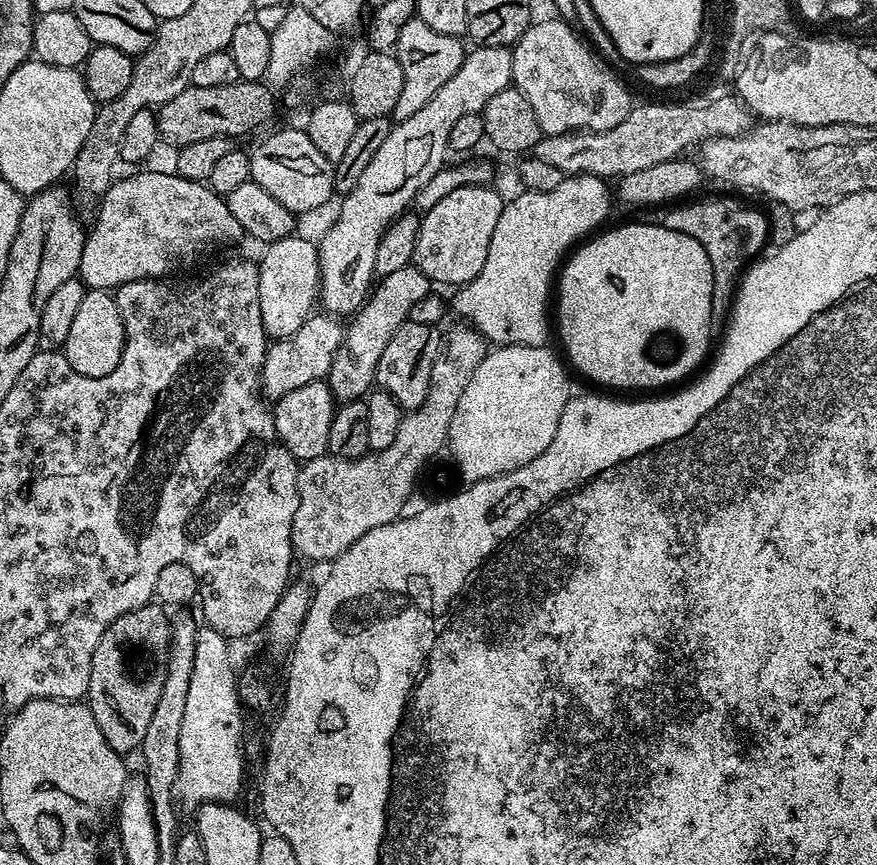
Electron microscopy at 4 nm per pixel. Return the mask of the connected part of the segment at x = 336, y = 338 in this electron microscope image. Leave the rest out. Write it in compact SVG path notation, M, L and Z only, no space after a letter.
M313 314L306 323L298 326L298 330L294 330L294 334L290 334L290 338L272 340L260 371L263 395L275 402L290 394L290 390L298 390L298 386L324 380L334 362L334 354L338 354L342 346L345 331L345 325L337 317L331 314Z

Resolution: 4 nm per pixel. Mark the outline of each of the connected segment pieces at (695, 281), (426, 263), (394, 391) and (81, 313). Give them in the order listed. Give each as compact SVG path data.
M662 222L624 224L621 228L603 232L585 239L563 261L558 272L554 324L560 327L563 355L566 360L568 355L567 363L572 363L586 379L605 384L608 388L664 388L667 384L679 385L683 376L691 377L691 372L705 363L709 355L708 343L714 339L714 270L710 270L710 258L706 258L702 242L690 234L678 234L678 230L667 228Z
M488 184L466 185L446 194L446 198L442 198L436 206L420 216L418 242L414 242L412 263L418 270L422 270L422 274L426 274L426 278L431 280L433 285L469 284L474 278L478 278L478 270L482 270L483 264L486 263L486 254L490 254L490 238L494 238L494 226L498 226L498 218L502 218L505 203L505 197L500 197Z
M407 320L394 330L394 338L390 338L386 350L382 350L375 383L394 397L401 408L411 410L426 402L426 394L430 390L430 370L434 370L434 358L438 358L441 339L442 332L437 325Z
M88 288L78 306L74 323L70 325L70 334L62 351L70 366L86 378L102 378L118 366L124 349L124 323L122 314L116 305L115 295L103 288Z

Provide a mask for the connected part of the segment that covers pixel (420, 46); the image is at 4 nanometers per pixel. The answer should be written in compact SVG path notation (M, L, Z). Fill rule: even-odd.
M415 18L408 20L402 26L402 34L398 38L394 55L402 66L402 92L398 94L398 104L394 106L391 119L399 122L410 114L418 114L454 74L458 74L458 66L462 66L466 55L465 41L458 36L438 34L438 30L430 30L426 22Z

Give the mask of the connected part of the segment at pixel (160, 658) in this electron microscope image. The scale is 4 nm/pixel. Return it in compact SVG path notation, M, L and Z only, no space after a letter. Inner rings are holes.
M149 602L110 622L106 634L102 634L98 642L98 650L94 650L86 703L94 714L94 722L98 722L98 730L102 730L102 738L106 738L116 752L135 753L142 738L146 738L146 725L154 714L156 692L140 692L140 688L146 687L152 676L159 677L163 673L168 660L169 627L169 613L159 603Z

